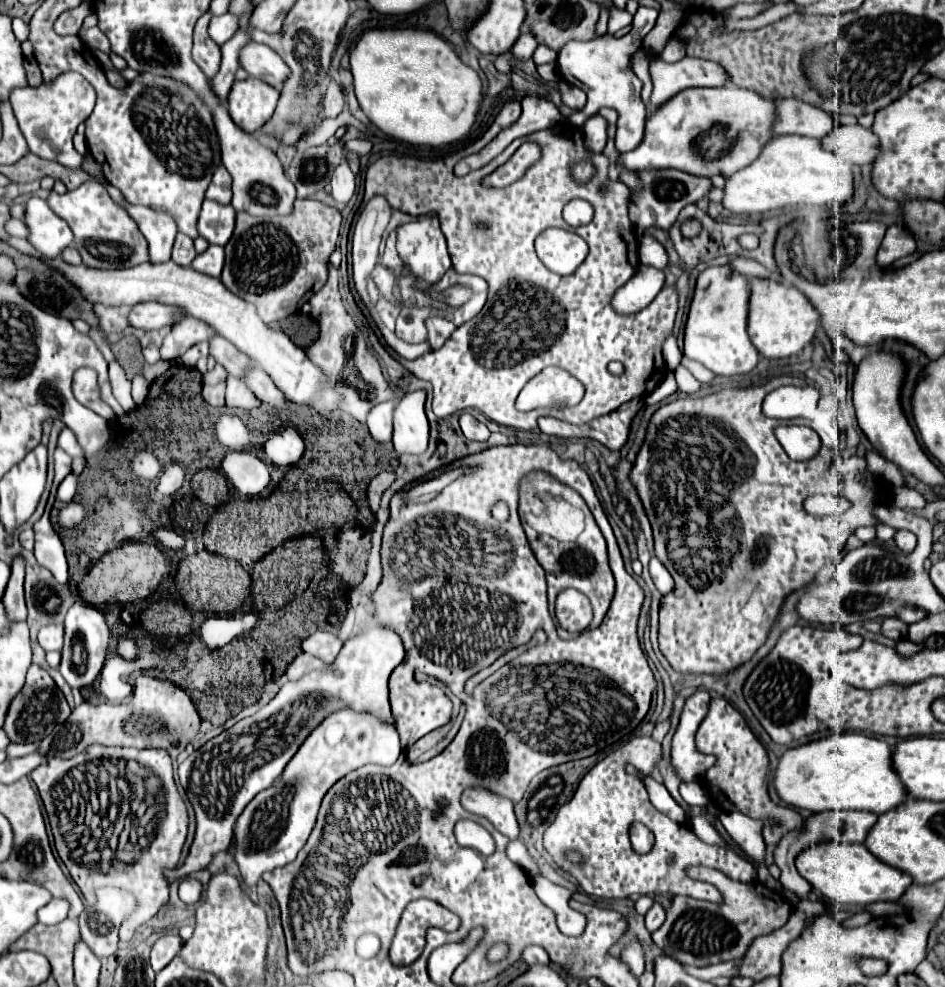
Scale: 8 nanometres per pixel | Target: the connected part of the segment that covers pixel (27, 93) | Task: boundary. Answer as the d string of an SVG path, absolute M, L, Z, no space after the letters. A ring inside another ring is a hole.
M65 73L53 81L53 85L41 87L25 87L13 89L11 107L19 121L19 129L29 143L29 151L43 157L57 161L65 167L79 167L83 155L79 155L73 147L73 135L77 133L77 125L87 121L95 107L95 89L85 81L79 73Z

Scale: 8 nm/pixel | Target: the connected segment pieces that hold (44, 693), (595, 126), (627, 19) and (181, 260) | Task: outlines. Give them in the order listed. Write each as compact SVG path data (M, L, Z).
M31 663L23 689L13 697L13 701L9 705L3 729L5 729L7 737L11 739L11 743L37 743L53 731L53 723L55 725L65 723L69 713L71 713L71 709L65 701L65 695L59 691L59 687L49 677L49 673L43 667L39 667L37 663Z
M593 115L585 125L583 125L583 133L585 133L585 149L589 149L589 153L601 153L603 151L603 139L607 141L607 119L603 119L601 115Z
M611 7L611 19L609 19L609 31L607 33L613 35L615 31L631 25L631 19L633 19L633 15L629 15L627 11L617 11L615 7Z
M179 233L177 239L175 239L175 245L173 245L173 255L171 255L171 259L173 259L177 265L187 267L187 265L193 261L195 255L197 255L197 253L195 253L195 247L193 247L193 239L187 237L187 235L183 235L183 233Z

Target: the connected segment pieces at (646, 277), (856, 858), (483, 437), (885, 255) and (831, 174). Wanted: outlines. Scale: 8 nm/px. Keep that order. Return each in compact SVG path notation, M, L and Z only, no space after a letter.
M641 265L637 273L621 285L611 297L611 307L617 313L637 313L647 307L663 287L663 271Z
M841 841L827 843L825 851L823 851L823 845L805 849L795 859L795 865L797 865L797 871L813 885L813 889L845 905L867 907L877 901L899 901L909 889L909 885L913 883L907 873L881 863L873 853L869 853L865 845L853 845L853 843L841 843Z
M463 413L459 419L459 425L463 429L463 435L469 441L487 441L491 435L491 431L485 427L485 423L475 419L471 413Z
M891 225L877 251L877 265L887 267L897 259L903 259L903 257L915 253L915 249L917 249L915 237L905 227Z
M779 135L769 141L753 165L727 179L723 205L733 213L765 213L783 207L845 207L857 193L851 165L827 151L821 141L801 135Z

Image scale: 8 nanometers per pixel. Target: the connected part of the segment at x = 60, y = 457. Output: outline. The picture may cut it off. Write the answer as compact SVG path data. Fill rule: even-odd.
M55 449L55 483L63 481L71 473L71 457L63 449Z

